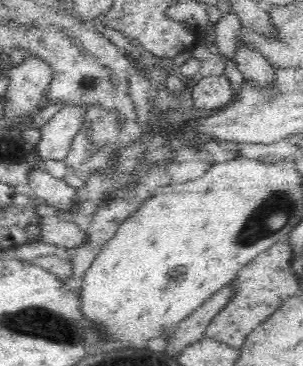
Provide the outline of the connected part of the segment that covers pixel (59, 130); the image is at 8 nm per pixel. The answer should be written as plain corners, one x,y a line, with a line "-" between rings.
75,106
62,107
41,128
41,137
36,144
39,158
43,161
64,159
67,157
73,137
82,129
84,108

